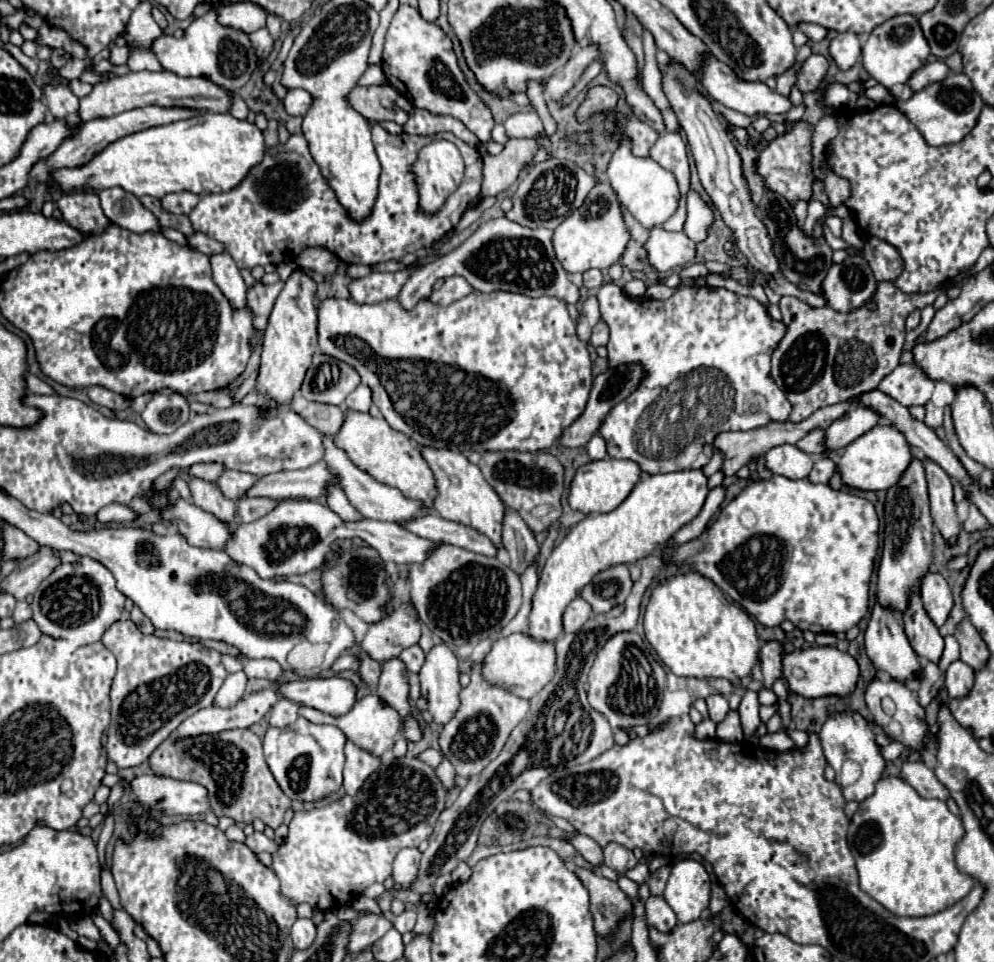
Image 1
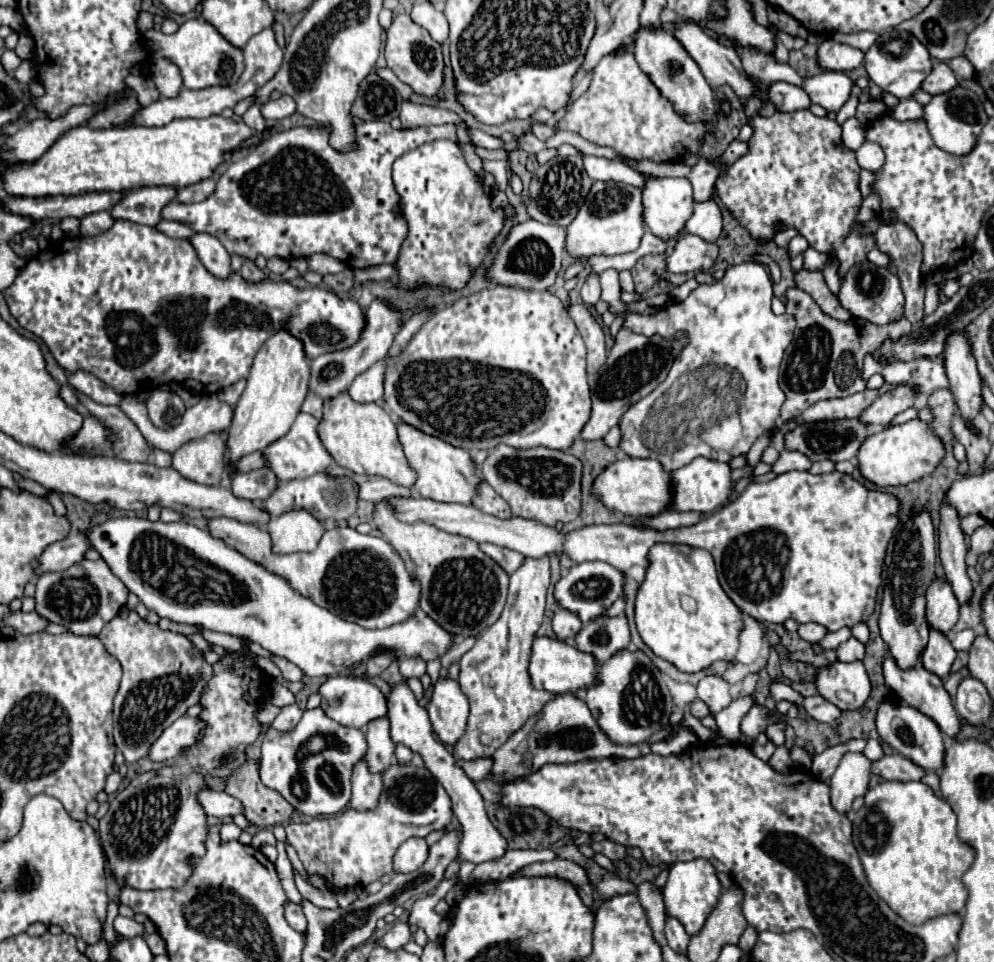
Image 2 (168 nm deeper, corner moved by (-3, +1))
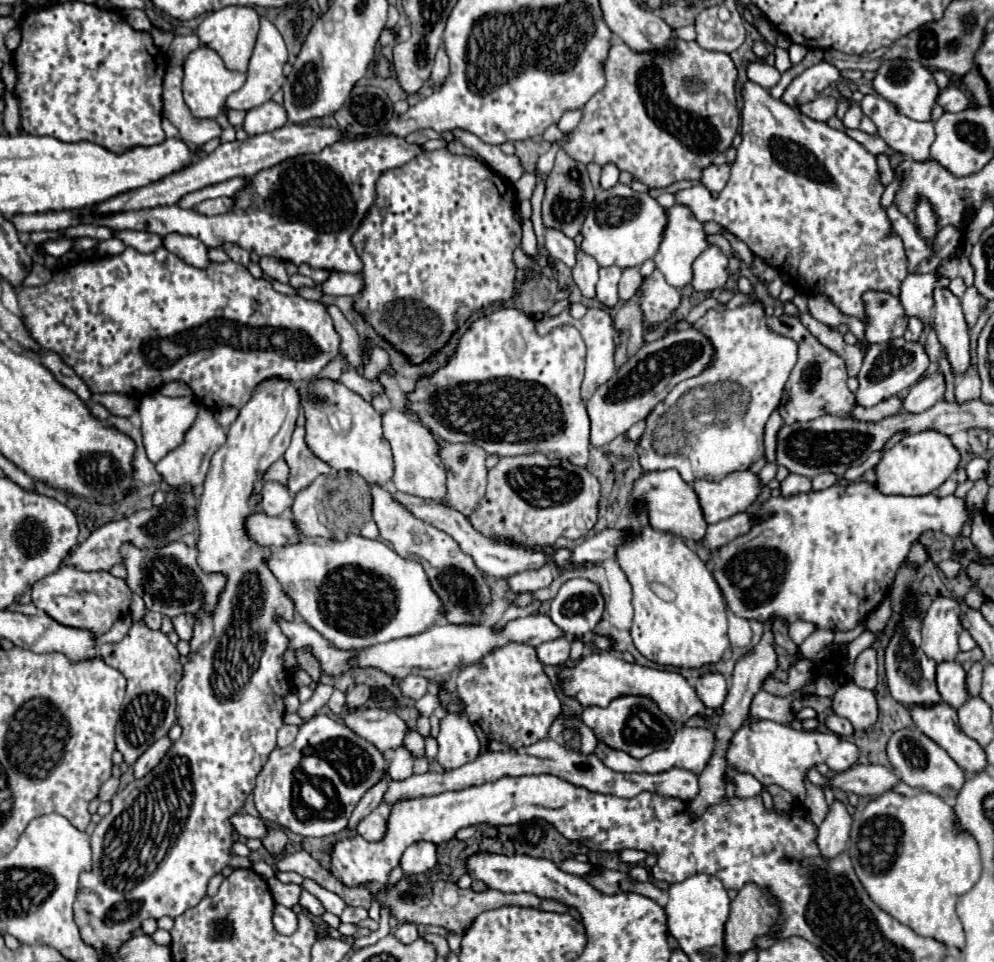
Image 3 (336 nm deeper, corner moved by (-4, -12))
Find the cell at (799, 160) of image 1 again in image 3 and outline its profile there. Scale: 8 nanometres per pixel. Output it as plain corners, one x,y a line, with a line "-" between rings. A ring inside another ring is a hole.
747,82
743,86
743,126
741,126
741,134
743,134
743,142
741,146
737,148
737,158
731,166
731,178
727,182
727,186
723,188
723,192
717,196
717,198
703,198
703,186
691,186
687,190
681,190
675,194
675,200
679,204
685,204
691,208
691,212
697,216
697,220
701,222
717,222
721,224
723,228
727,228
733,236
737,236
739,240
743,240
751,252
761,258
765,264
777,268
783,276
787,276
787,282
791,286
795,286
799,292
811,296
811,294
825,294
837,308
841,314
845,316
855,316
859,318
863,324
867,322
867,316
865,316
865,302
863,302
863,294
867,290
877,290
877,292
889,292
893,296
899,296
899,288
901,288
901,282
905,280
905,276
909,274
907,270
907,256
905,256
905,248
903,248
903,242
901,238
891,230
891,224
889,224
889,218
887,218
887,212
885,208
881,208
881,196
883,196
883,190
885,190
885,184
881,184
881,178
879,178
879,168
877,168
877,162
875,162
875,156
865,150
863,144
859,144
857,140
849,138
845,132
839,132
839,130
833,130
829,128
825,122
817,122
817,120
811,120
809,116
801,114
799,110
783,104
781,100
775,100
765,88
761,88
759,84
753,84
753,82

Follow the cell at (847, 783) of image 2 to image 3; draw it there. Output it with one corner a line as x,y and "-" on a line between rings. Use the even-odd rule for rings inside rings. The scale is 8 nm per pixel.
835,800
817,832
817,846
821,856
831,860
833,856
845,852
849,844
849,830
851,830
851,816
845,810
845,806

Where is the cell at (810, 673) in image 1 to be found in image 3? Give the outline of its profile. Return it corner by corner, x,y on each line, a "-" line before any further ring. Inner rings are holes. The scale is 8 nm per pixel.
855,682
843,684
833,698
833,712
847,718
855,730
867,730
877,720
877,700
871,690
859,688

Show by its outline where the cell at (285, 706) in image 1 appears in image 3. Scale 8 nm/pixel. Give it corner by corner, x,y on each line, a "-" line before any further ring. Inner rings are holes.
285,724
279,732
277,732
277,746
279,748
285,748
285,746
289,746
293,740
295,740
295,736
297,736
297,726
291,726
291,724

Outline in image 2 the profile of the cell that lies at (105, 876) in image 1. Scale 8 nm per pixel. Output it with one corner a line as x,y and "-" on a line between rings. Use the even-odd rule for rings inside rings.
116,917
114,919
114,929
120,935
124,935
126,939
136,937
136,935
144,935
144,927
140,923
136,923
134,919
128,919
128,917

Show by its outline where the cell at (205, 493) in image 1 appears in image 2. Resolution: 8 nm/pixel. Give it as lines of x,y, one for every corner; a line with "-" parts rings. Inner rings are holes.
218,433
182,445
172,455
172,469
196,483
218,487
224,481
226,441

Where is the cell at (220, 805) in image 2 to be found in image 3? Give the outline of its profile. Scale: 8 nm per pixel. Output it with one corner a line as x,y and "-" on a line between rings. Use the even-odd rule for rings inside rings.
235,814
231,818
231,824
245,838
259,838
259,840
263,840
265,838
265,832
267,832
265,822
261,818
253,818
249,814

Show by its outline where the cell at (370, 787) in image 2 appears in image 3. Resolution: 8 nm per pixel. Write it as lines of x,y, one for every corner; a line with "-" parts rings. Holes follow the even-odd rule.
379,804
367,818
363,818
357,826
357,834
363,836
369,842
383,840
385,828
387,828
387,818
389,818
391,808
387,804

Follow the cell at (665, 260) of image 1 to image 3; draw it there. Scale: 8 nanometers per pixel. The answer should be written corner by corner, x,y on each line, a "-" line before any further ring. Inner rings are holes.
709,246
693,264
693,288
697,292
721,290
729,278
729,258
717,246

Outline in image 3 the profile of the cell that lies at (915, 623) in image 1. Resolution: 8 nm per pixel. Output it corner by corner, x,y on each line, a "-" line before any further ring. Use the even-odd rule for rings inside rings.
943,662
937,666
937,688
943,702
953,708
959,708
965,700
969,700
965,670
957,662

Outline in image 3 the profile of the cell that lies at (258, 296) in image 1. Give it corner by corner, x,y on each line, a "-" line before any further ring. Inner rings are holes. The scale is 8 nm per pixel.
225,244
225,248
221,248
233,262
239,262
243,266
249,264
249,252
245,252
245,248
237,248
237,244

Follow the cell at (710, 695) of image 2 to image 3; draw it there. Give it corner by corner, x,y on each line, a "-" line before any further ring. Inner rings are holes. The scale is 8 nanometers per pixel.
707,672
697,678
695,690
707,708
721,708
727,696
727,678
719,672

